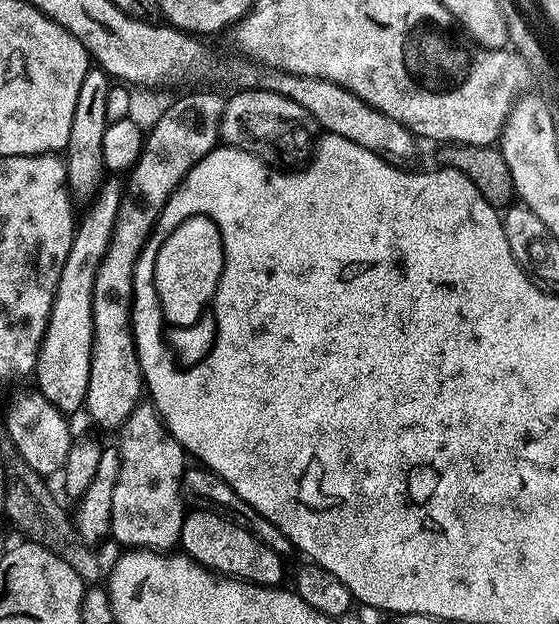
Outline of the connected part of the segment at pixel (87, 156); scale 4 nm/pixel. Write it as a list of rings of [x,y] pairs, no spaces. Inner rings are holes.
[[[98,66],[89,67],[83,78],[83,86],[79,86],[79,99],[75,102],[75,118],[71,118],[71,138],[65,160],[70,187],[78,197],[92,197],[103,179],[105,159],[102,144],[105,126],[110,123],[107,118],[107,94],[110,87],[111,77]]]

